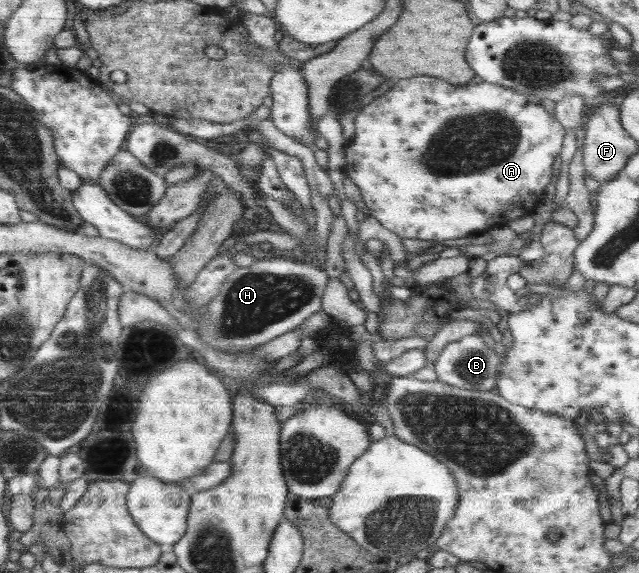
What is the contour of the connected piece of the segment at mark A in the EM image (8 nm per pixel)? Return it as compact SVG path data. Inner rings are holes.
M428 75L399 79L398 82L394 82L390 90L374 99L370 104L362 106L362 110L355 117L354 124L356 136L348 141L345 148L346 166L343 171L345 176L361 190L371 216L384 228L402 238L432 241L464 238L473 233L486 231L497 225L506 225L517 218L534 214L539 201L546 197L546 188L552 178L552 164L562 151L562 140L565 134L565 128L554 115L548 113L542 105L527 101L526 95L518 91L503 86L494 86L484 81L480 84L470 82L465 85L453 85L441 78Z

